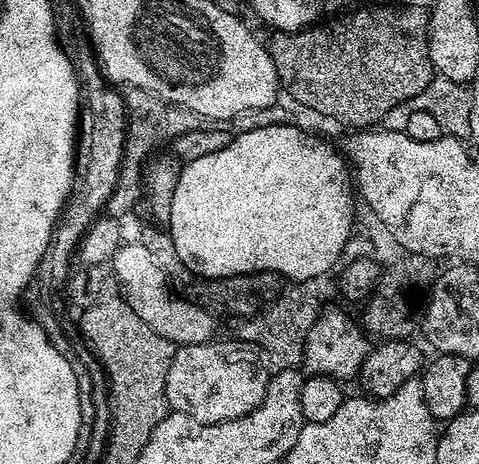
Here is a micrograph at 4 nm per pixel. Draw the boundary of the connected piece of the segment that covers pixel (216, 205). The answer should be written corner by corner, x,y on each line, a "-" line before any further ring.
291,123
242,133
222,150
189,160
183,165
184,169
179,169
176,192
172,195
167,223
172,224
172,236
176,239
177,246
196,259
190,266
192,272
208,272
208,276
229,277
231,273
252,272
252,268
276,268
275,273
287,273
288,277
298,276
312,282
315,281
315,276
326,275
336,259
343,254
344,247
352,236
352,219
356,216
356,204
358,205
357,197
354,195
353,173
341,153
340,157
326,141
319,140
318,137
296,127
295,123

